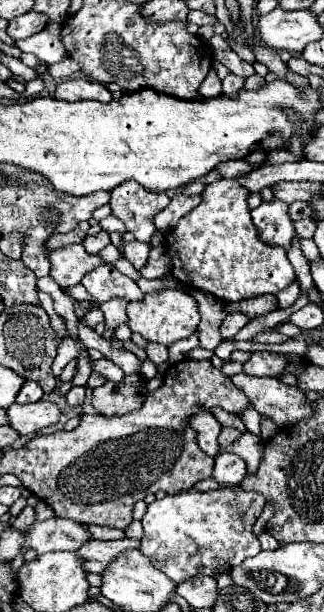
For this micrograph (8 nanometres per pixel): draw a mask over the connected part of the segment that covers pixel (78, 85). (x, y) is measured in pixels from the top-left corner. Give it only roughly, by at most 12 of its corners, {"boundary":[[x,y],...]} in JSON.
{"boundary":[[88,77],[58,83],[60,101],[108,103],[112,93]]}

